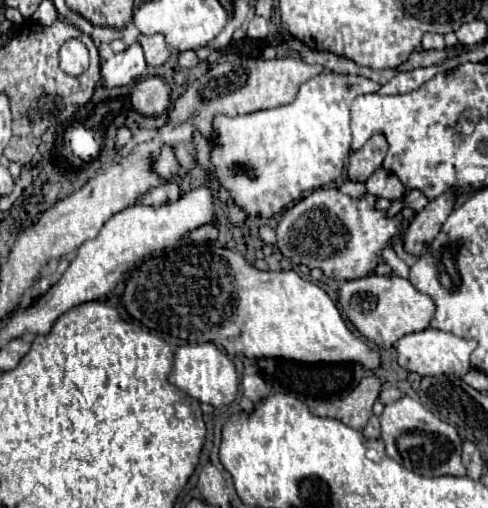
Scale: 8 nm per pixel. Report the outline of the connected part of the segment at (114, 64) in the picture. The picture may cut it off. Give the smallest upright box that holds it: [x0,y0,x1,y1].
[102,42,146,86]

